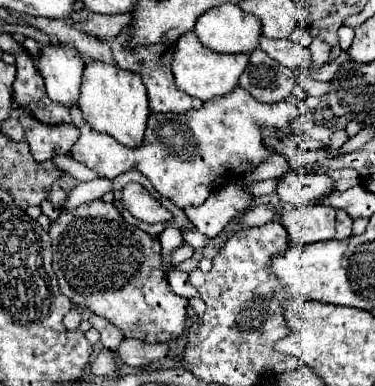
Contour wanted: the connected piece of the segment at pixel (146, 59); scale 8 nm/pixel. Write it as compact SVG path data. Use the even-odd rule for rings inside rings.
M128 29L122 31L114 41L112 41L112 53L116 59L116 65L124 71L132 71L136 75L142 77L142 83L146 85L148 91L148 103L150 103L150 111L152 113L186 113L192 109L192 97L178 91L174 85L174 77L170 71L170 61L172 61L172 49L174 43L158 43L158 45L150 45L150 47L136 47L136 49L128 49L126 47L128 41Z

